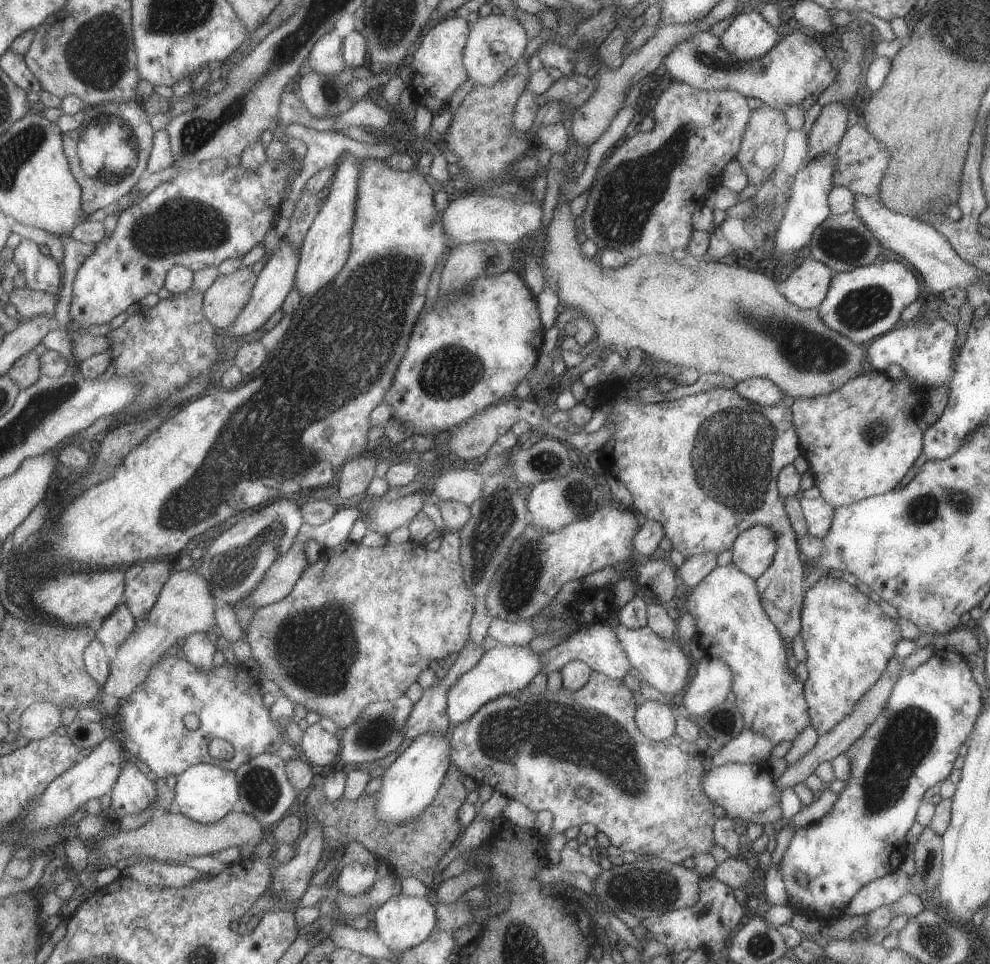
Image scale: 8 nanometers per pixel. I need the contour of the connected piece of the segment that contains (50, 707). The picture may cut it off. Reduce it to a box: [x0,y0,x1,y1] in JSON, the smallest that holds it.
[19,701,63,741]

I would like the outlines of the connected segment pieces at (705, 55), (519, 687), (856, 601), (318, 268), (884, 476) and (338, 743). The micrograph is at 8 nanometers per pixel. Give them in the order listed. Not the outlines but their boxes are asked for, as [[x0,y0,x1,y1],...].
[[661,25,837,111],[447,645,545,727],[799,576,903,736],[297,155,361,297],[788,370,928,509],[298,724,342,770]]

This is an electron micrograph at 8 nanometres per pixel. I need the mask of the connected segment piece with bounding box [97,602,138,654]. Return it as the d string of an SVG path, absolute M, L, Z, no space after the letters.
M123 602L109 618L104 620L97 634L98 639L113 654L133 636L137 623L138 620L133 616L129 604Z

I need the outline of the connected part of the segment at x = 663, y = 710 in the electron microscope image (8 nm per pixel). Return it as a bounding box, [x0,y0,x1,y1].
[635,699,675,741]

